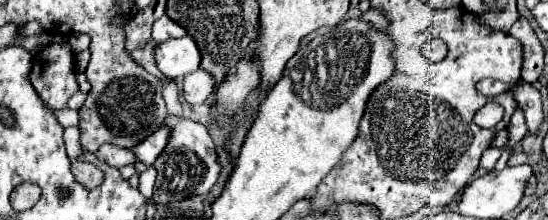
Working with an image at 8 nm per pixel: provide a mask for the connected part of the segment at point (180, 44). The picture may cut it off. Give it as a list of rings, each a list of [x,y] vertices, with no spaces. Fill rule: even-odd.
[[[192,36],[156,44],[154,48],[158,68],[170,78],[184,78],[200,68],[200,50]]]

